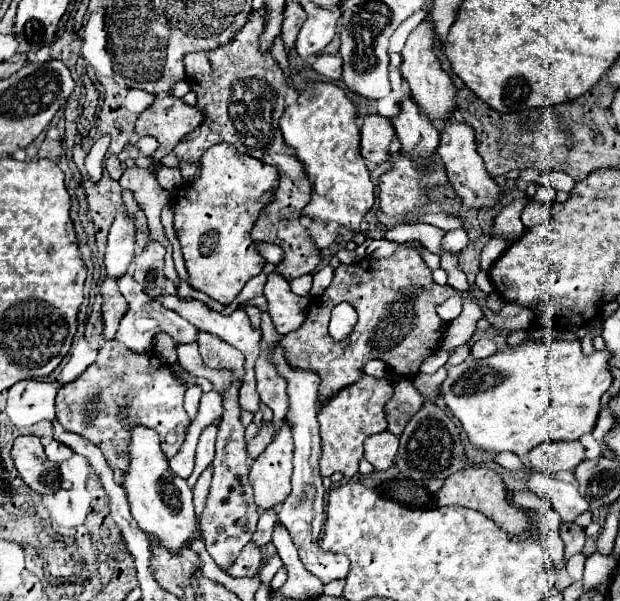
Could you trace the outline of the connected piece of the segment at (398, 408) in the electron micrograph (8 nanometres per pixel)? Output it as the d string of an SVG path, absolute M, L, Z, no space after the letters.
M409 378L407 380L395 380L393 388L395 388L395 394L385 408L387 422L389 422L387 430L391 434L399 436L403 432L403 428L407 426L407 422L419 412L423 400Z

